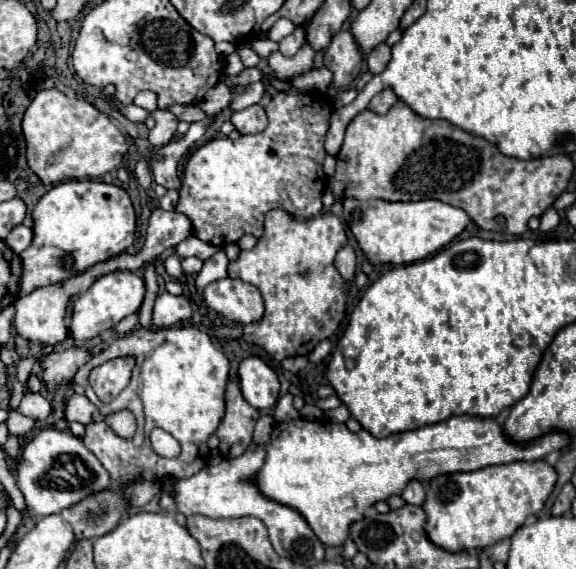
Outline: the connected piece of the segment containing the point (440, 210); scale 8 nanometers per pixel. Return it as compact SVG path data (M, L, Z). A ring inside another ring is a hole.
M344 200L344 220L348 222L360 250L372 264L412 264L442 250L456 238L470 218L464 210L440 200L384 202L384 200Z

